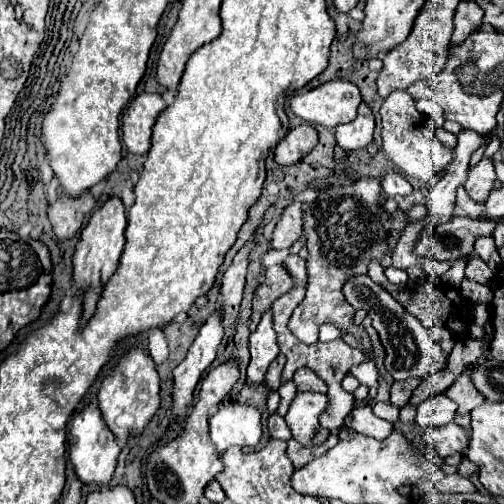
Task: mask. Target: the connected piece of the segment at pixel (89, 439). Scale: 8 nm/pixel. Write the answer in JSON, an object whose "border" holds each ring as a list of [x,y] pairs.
{"border":[[[89,402],[83,408],[83,412],[73,418],[71,430],[69,430],[69,460],[73,464],[77,478],[83,482],[83,486],[99,486],[99,488],[107,486],[113,478],[113,470],[115,470],[119,452],[121,448],[117,446],[113,432],[103,422],[97,402]]]}

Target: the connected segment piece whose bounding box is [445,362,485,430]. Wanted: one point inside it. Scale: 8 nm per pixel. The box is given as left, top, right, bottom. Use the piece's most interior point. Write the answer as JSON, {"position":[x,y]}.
{"position":[462,391]}

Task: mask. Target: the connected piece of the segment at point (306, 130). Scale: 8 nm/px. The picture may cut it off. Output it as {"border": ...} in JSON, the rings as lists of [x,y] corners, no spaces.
{"border":[[[301,124],[285,134],[285,138],[275,146],[275,162],[281,166],[291,166],[309,154],[317,144],[317,130],[311,124]]]}

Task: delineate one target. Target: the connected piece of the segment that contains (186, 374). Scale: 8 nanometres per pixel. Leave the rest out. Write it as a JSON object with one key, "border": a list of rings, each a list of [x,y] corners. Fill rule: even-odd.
{"border":[[[215,310],[207,322],[201,326],[199,336],[189,348],[187,358],[173,370],[175,376],[175,392],[173,392],[173,416],[185,416],[185,408],[193,400],[193,390],[201,378],[201,374],[211,366],[217,356],[217,348],[223,338],[223,314]]]}

